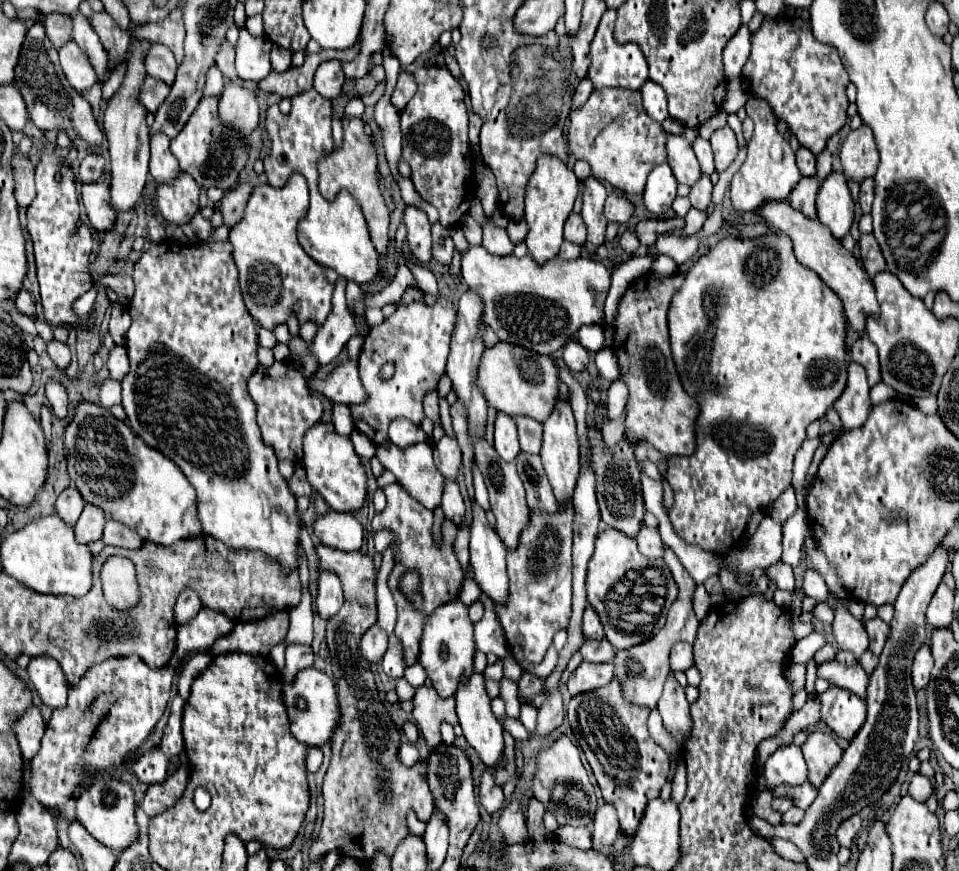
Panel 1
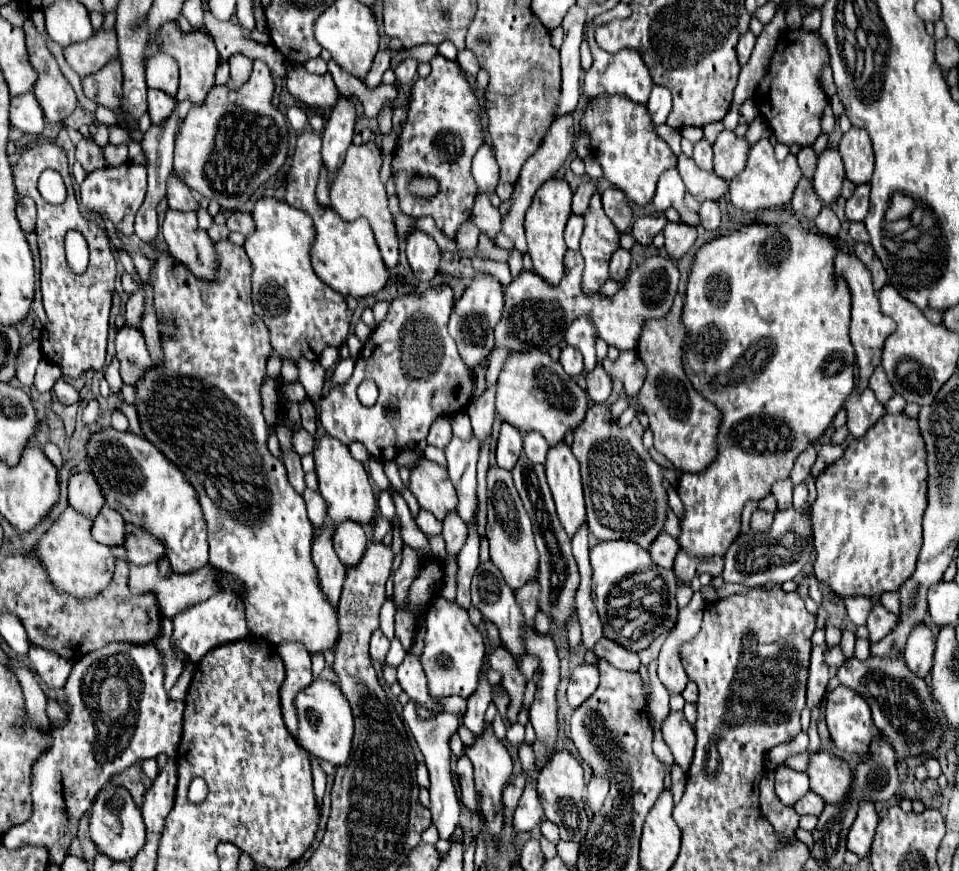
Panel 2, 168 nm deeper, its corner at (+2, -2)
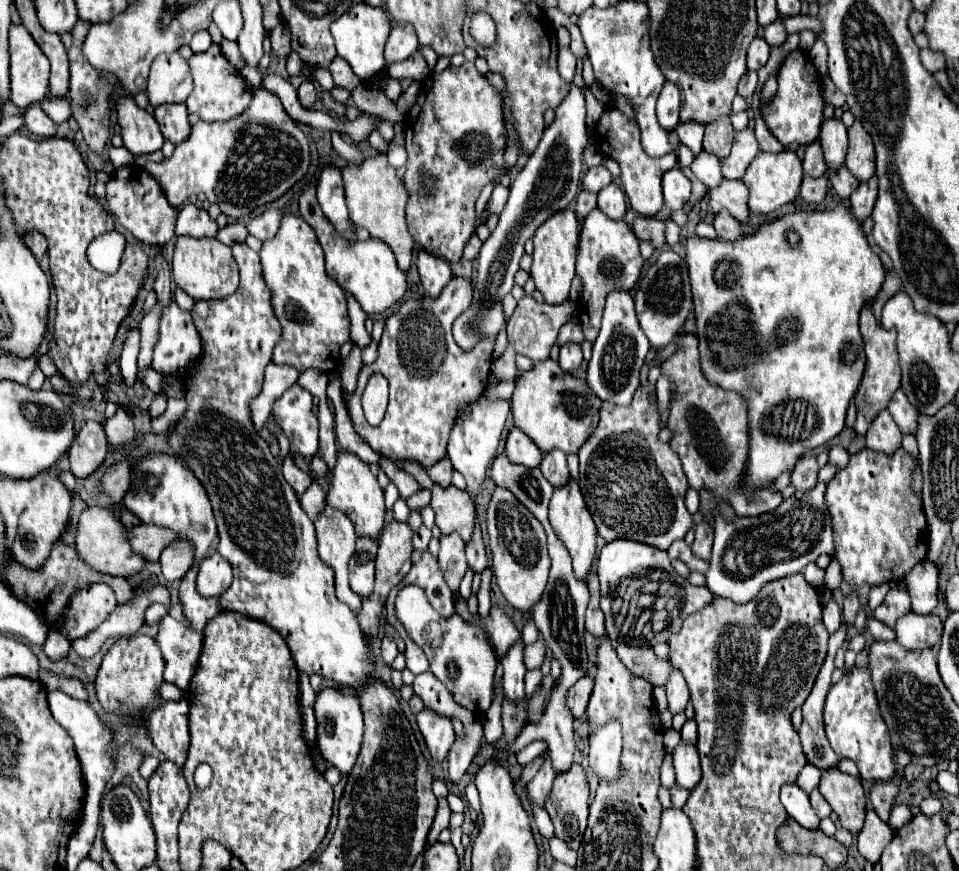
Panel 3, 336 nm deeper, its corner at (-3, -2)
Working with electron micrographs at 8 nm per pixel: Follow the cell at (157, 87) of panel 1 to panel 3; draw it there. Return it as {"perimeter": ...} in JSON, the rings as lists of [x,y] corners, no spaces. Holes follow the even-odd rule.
{"perimeter":[[[161,104],[155,108],[155,120],[161,126],[161,132],[167,140],[173,144],[179,144],[185,140],[191,132],[189,120],[187,120],[187,108],[185,104]]]}

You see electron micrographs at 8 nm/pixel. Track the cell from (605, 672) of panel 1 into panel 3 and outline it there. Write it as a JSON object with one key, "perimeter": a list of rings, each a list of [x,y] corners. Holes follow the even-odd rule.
{"perimeter":[[[583,676],[575,682],[575,686],[571,686],[567,694],[567,706],[575,718],[581,718],[585,714],[585,708],[587,708],[591,690],[593,690],[593,682],[595,680],[591,676]]]}

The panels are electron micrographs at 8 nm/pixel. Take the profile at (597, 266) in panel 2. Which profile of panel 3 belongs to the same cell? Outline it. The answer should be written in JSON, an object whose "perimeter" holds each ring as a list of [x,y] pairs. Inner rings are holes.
{"perimeter":[[[595,208],[581,228],[581,252],[577,256],[577,276],[583,282],[579,300],[579,324],[589,342],[595,342],[603,316],[605,296],[611,290],[633,290],[643,270],[643,258],[639,254],[639,240],[623,220],[611,220],[599,208]]]}

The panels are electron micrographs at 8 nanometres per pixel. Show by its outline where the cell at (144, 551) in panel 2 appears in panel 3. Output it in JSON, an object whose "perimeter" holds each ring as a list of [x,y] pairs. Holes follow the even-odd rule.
{"perimeter":[[[177,538],[167,548],[163,548],[159,562],[161,562],[163,576],[169,582],[181,580],[193,564],[193,548],[185,540]]]}

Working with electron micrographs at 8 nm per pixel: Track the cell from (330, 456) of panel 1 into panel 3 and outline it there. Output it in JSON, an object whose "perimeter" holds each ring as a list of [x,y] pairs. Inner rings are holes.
{"perimeter":[[[339,452],[337,464],[331,470],[329,476],[329,492],[327,492],[327,506],[341,510],[349,516],[349,520],[355,526],[355,532],[359,536],[371,536],[377,538],[383,530],[383,516],[385,516],[385,504],[383,504],[383,488],[379,486],[377,478],[369,470],[365,462],[361,462],[359,456],[351,452]]]}

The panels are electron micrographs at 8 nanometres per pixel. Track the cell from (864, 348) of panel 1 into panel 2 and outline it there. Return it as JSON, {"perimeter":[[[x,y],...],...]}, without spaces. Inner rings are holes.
{"perimeter":[[[878,366],[870,378],[870,390],[874,392],[874,396],[878,398],[880,404],[888,404],[888,400],[894,396],[894,390],[886,378],[886,372]]]}

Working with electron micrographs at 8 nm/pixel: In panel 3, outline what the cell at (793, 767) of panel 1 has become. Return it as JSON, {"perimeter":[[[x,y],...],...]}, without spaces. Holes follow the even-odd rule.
{"perimeter":[[[783,784],[781,788],[781,802],[785,810],[805,828],[819,828],[819,818],[815,816],[811,804],[809,804],[809,794],[797,784]]]}

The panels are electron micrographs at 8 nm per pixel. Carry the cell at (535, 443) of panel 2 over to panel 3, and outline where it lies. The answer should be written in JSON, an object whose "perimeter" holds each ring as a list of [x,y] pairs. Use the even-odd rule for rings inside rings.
{"perimeter":[[[551,450],[547,454],[543,454],[543,460],[539,464],[543,476],[553,484],[553,486],[561,486],[567,484],[569,480],[569,468],[567,468],[567,456],[559,450]]]}

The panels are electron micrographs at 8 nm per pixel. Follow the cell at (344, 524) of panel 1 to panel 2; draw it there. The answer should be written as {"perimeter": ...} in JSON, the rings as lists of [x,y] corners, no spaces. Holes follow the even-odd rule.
{"perimeter":[[[350,520],[338,524],[336,534],[334,534],[334,550],[338,558],[342,560],[342,564],[350,568],[356,566],[366,552],[366,544],[368,540],[360,524],[354,524]]]}

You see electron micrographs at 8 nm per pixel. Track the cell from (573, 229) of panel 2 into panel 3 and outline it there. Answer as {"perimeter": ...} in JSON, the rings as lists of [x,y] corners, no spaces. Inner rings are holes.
{"perimeter":[[[581,190],[581,192],[577,194],[577,202],[575,202],[577,222],[579,222],[579,224],[583,224],[583,216],[587,216],[587,212],[595,210],[595,206],[597,206],[597,194]]]}

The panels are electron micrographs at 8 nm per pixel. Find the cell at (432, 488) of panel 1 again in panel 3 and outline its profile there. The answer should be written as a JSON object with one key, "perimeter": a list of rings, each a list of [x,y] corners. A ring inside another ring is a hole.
{"perimeter":[[[433,484],[431,508],[435,510],[435,522],[443,534],[457,532],[459,536],[463,536],[465,542],[471,540],[475,508],[465,490],[459,490],[457,486],[439,488],[437,484]]]}

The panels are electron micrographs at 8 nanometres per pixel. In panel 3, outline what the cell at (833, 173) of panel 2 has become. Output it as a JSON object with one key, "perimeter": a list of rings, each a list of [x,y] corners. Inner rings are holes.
{"perimeter":[[[823,120],[819,142],[823,148],[827,170],[839,170],[847,156],[847,128],[841,120]]]}

